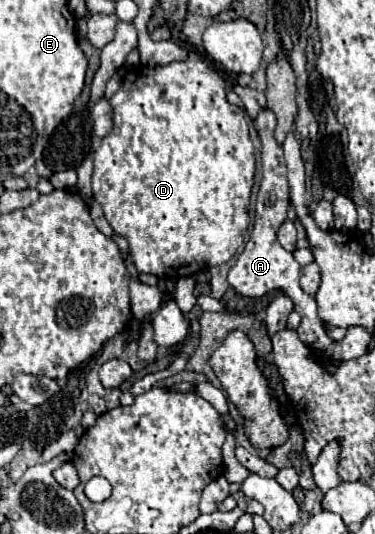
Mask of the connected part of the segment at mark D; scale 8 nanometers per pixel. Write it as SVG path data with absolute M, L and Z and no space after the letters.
M190 51L190 55L184 61L172 61L168 65L160 65L152 69L140 69L140 67L130 69L122 79L120 89L110 97L114 129L102 139L100 147L94 153L92 193L94 193L94 199L102 205L104 217L112 225L112 229L128 239L134 265L138 267L140 273L152 273L159 278L172 277L172 280L177 280L178 276L192 276L200 269L226 263L236 253L236 249L244 243L244 233L250 225L248 205L250 205L250 191L254 185L256 161L254 161L254 147L250 141L246 115L240 107L234 107L228 103L226 87L228 87L226 79L218 71L214 71L200 55Z

